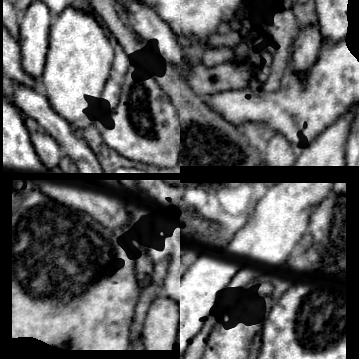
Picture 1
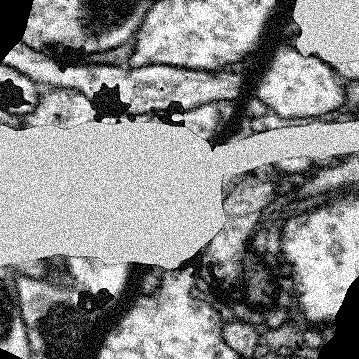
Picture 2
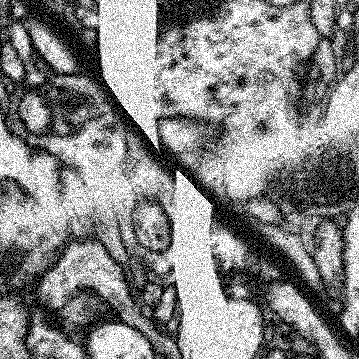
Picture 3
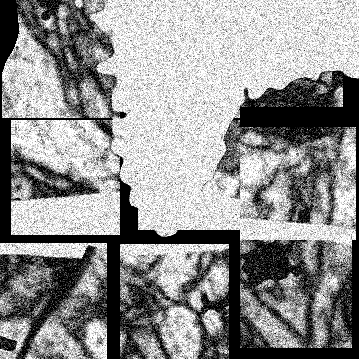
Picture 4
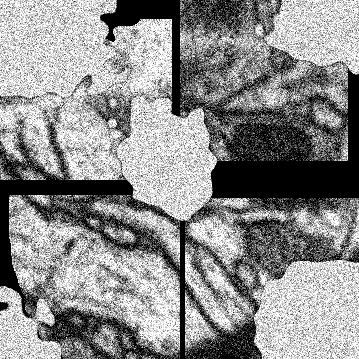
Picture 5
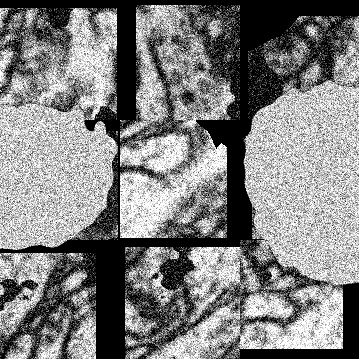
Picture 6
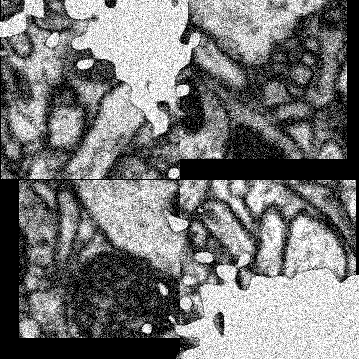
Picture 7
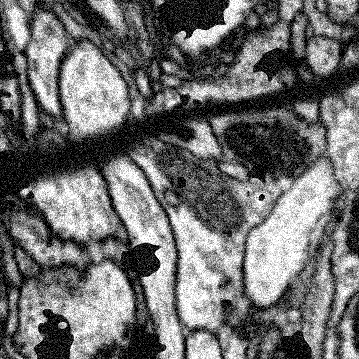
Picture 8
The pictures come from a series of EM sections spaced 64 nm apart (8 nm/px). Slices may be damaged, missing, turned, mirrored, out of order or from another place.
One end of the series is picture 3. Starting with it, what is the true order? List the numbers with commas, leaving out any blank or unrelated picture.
3, 4, 6, 8, 2, 5, 1, 7

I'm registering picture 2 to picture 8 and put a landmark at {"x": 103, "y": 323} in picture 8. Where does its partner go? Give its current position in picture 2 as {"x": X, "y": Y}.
{"x": 75, "y": 7}

